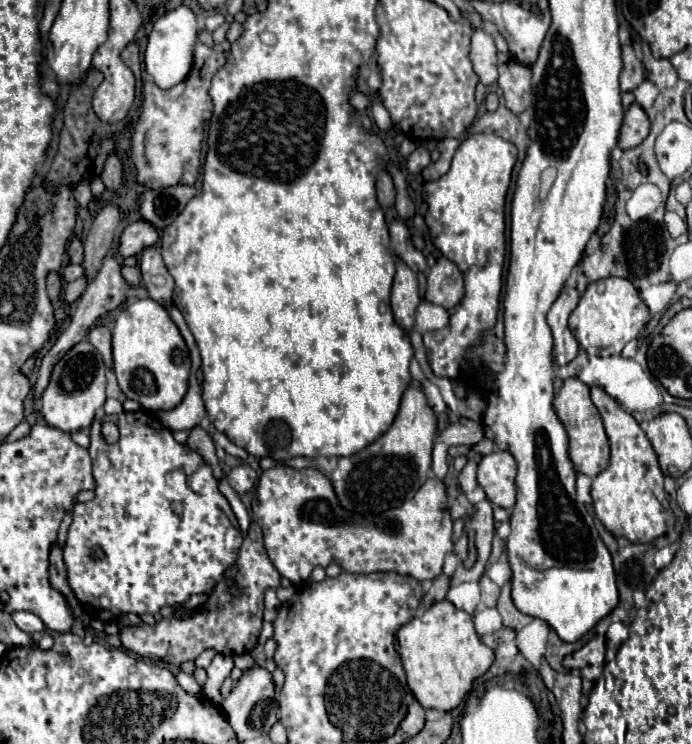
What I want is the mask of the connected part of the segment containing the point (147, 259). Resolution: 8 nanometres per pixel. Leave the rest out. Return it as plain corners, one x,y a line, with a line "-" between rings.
146,248
146,252
142,252
140,270
142,270
142,282
148,290
148,296
166,308
172,306
174,280
166,270
158,248

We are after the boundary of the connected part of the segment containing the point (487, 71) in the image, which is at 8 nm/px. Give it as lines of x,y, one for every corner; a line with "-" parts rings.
476,30
472,34
472,50
470,50
470,60
474,64
474,72
478,74
480,82
484,86
490,86
492,82
498,80
496,72
496,44
490,34
484,30

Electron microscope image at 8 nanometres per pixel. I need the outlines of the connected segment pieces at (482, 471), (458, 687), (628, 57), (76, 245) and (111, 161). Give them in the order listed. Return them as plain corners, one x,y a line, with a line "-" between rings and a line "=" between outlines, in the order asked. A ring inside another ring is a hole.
496,450
480,458
478,484
484,488
488,500
502,508
516,504
516,460
510,452
=
442,600
432,604
422,616
412,618
408,624
402,624
396,630
396,648
404,664
404,672
408,678
408,686
422,708
438,708
438,710
454,710
462,698
470,692
472,682
482,676
492,666
492,648
488,648
476,634
472,616
464,610
458,610
452,602
=
622,46
622,60
624,60
624,68
620,72
620,88
622,92
628,92
634,90
646,78
646,72
642,62
636,58
632,46
=
78,238
70,240
68,254
70,254
70,262
72,264
82,264
82,260
84,260
84,248
82,248
82,242
=
110,154
108,160
106,160
106,166
104,166
104,172
102,172
102,182
104,182
104,186
106,186
110,192
118,192
118,188
122,186
122,178
124,178
124,174
122,174
122,164
120,164
120,160
118,160
114,154

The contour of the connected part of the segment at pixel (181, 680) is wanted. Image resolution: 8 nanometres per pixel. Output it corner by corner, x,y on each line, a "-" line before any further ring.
180,672
178,676
176,676
176,680
178,680
178,684
186,690
186,692
192,692
192,696
204,696
204,690
202,690
202,686
190,676
190,674
184,674
184,672

